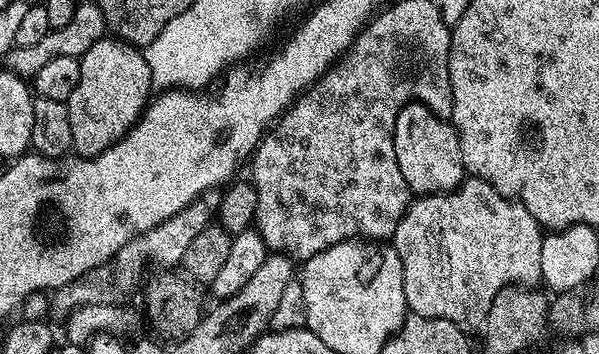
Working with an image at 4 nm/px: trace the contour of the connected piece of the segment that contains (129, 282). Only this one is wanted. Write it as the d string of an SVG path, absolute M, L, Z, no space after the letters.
M210 189L202 197L194 199L186 208L182 208L182 212L170 216L170 220L150 228L145 234L138 235L137 238L131 238L109 262L104 262L68 286L55 291L51 295L53 312L64 316L69 311L78 309L79 306L123 303L123 298L136 285L136 289L141 285L142 279L145 277L144 269L148 265L156 266L152 268L179 267L186 256L186 248L190 248L194 236L198 236L198 232L202 232L202 228L206 228L213 221L214 215L220 207L221 197L219 189Z

